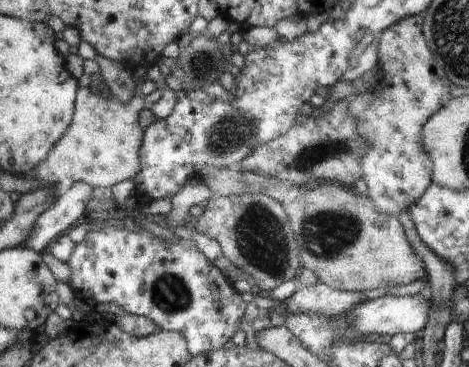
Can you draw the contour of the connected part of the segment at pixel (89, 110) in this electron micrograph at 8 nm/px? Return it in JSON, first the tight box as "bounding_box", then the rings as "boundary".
{"bounding_box":[27,86,145,189],"boundary":[[[79,86],[73,123],[51,148],[46,159],[37,164],[27,177],[49,185],[61,183],[63,178],[68,177],[73,183],[88,183],[94,189],[110,189],[115,183],[133,179],[141,171],[141,147],[145,130],[137,117],[141,117],[144,107],[145,96],[139,90],[128,102],[122,102],[115,97],[105,99],[91,92],[87,86]]]}

